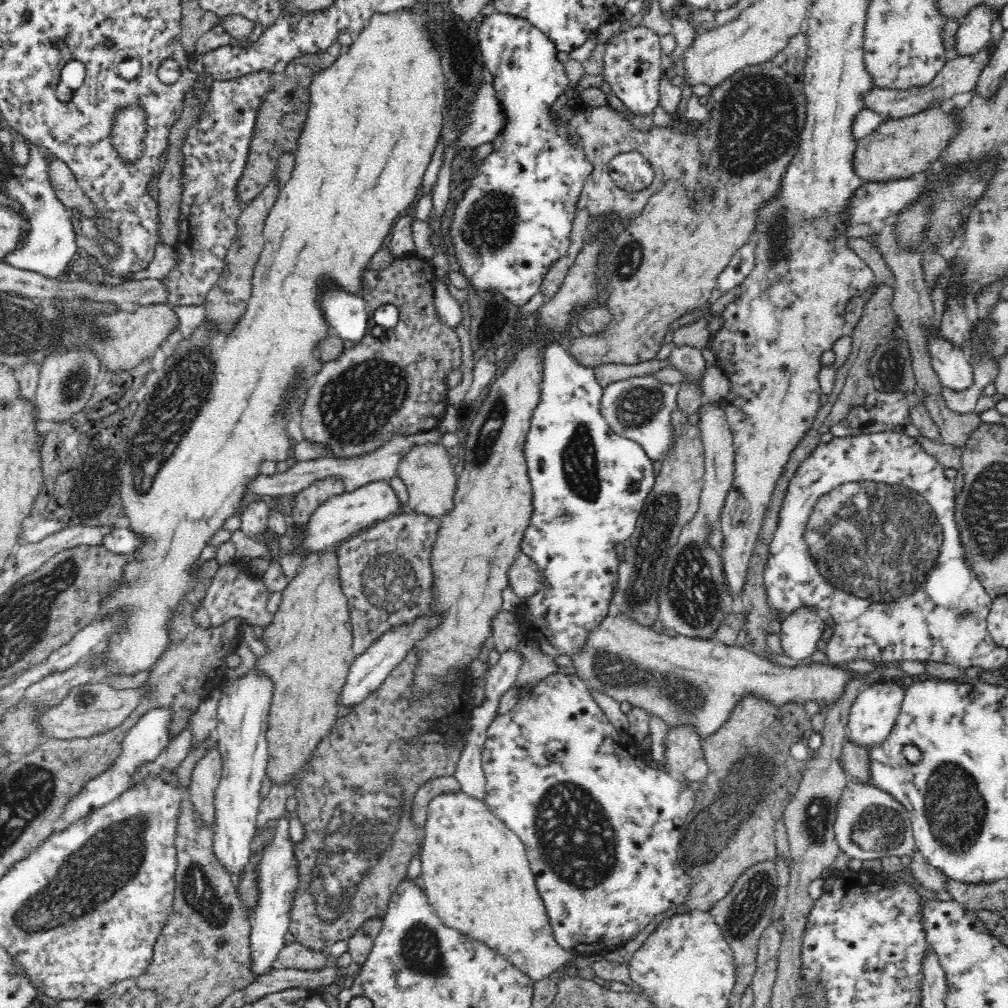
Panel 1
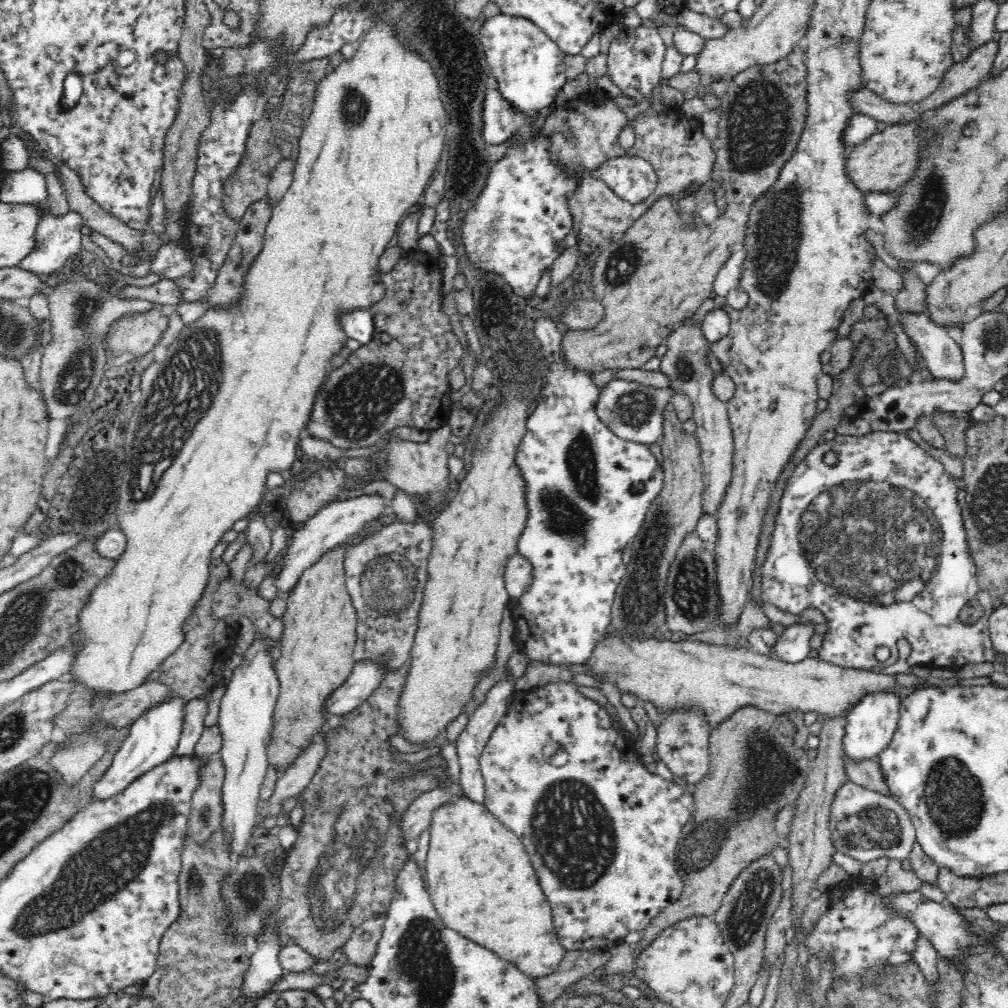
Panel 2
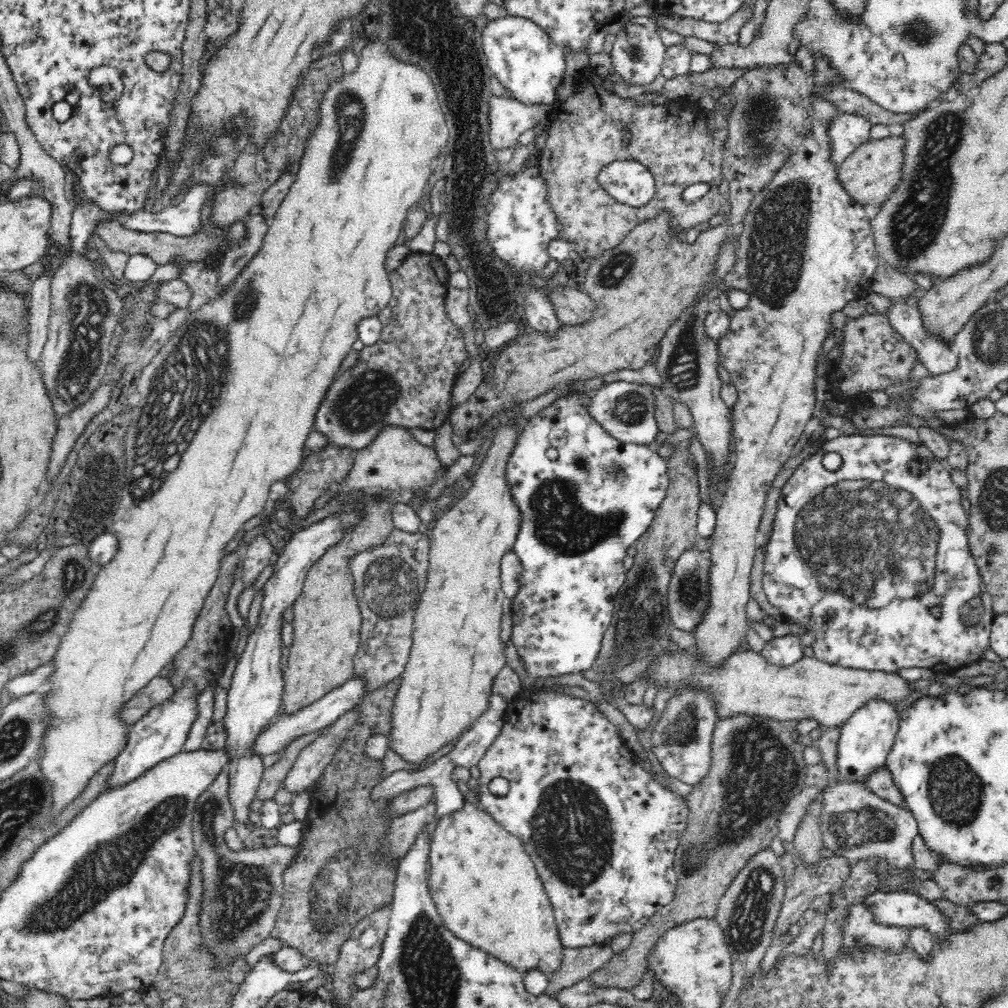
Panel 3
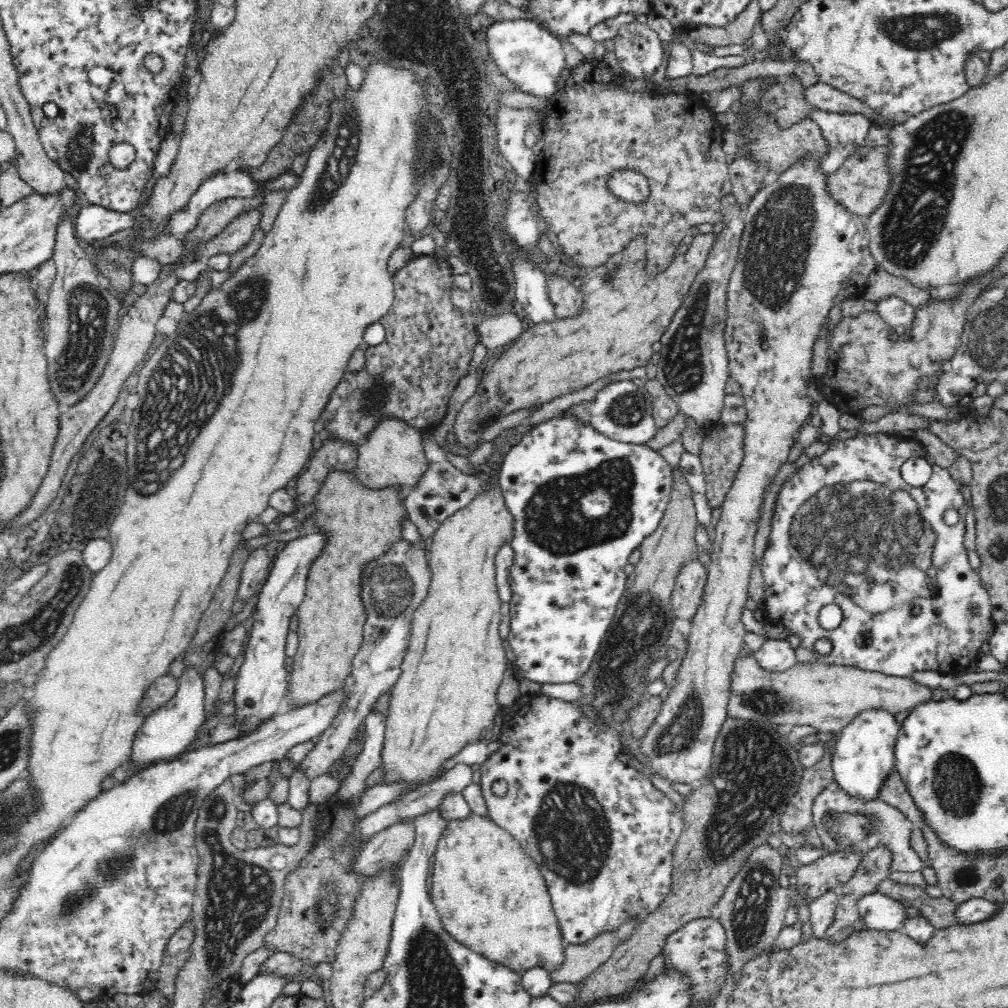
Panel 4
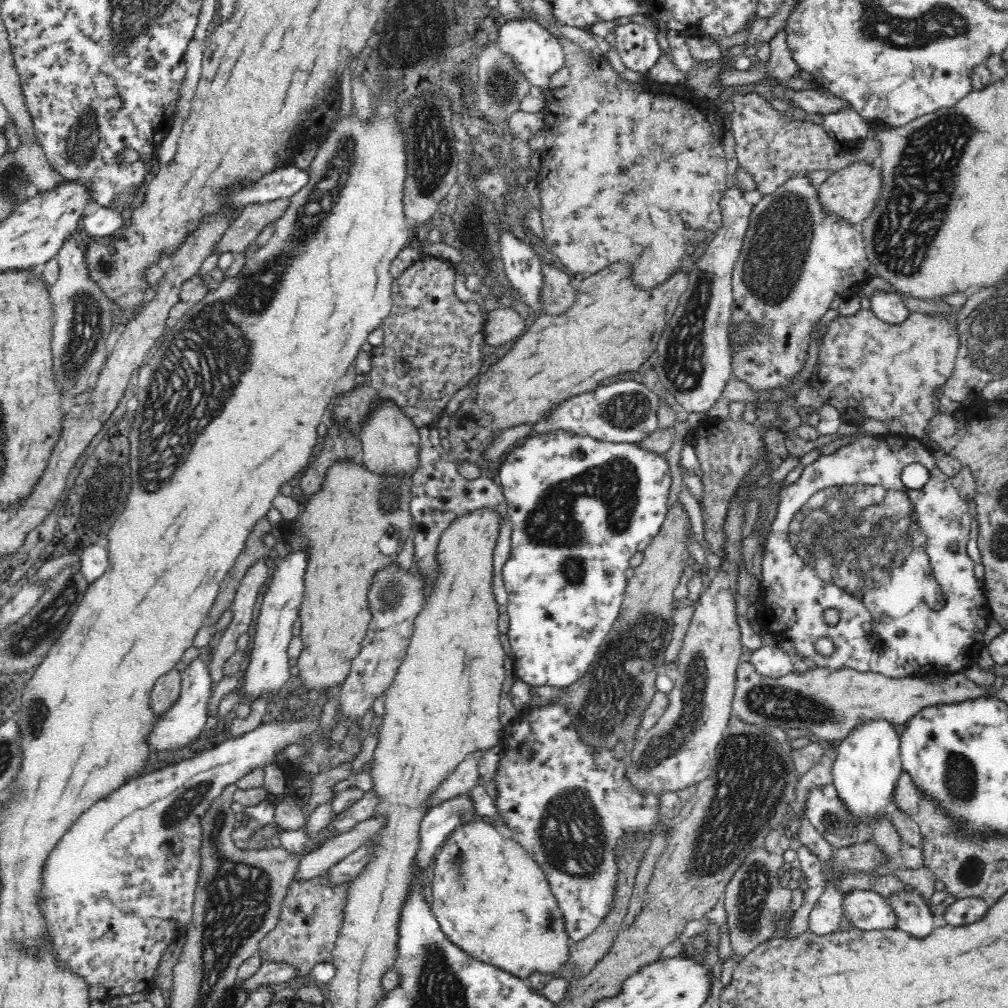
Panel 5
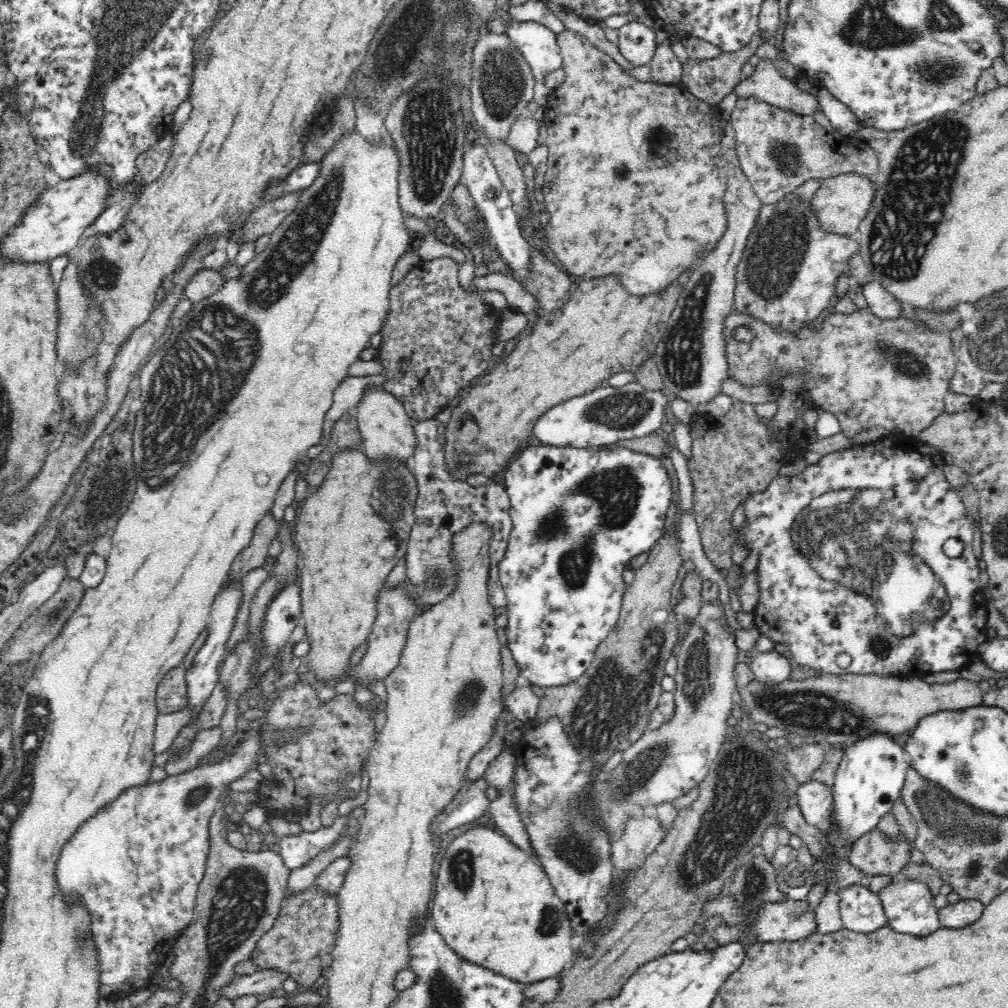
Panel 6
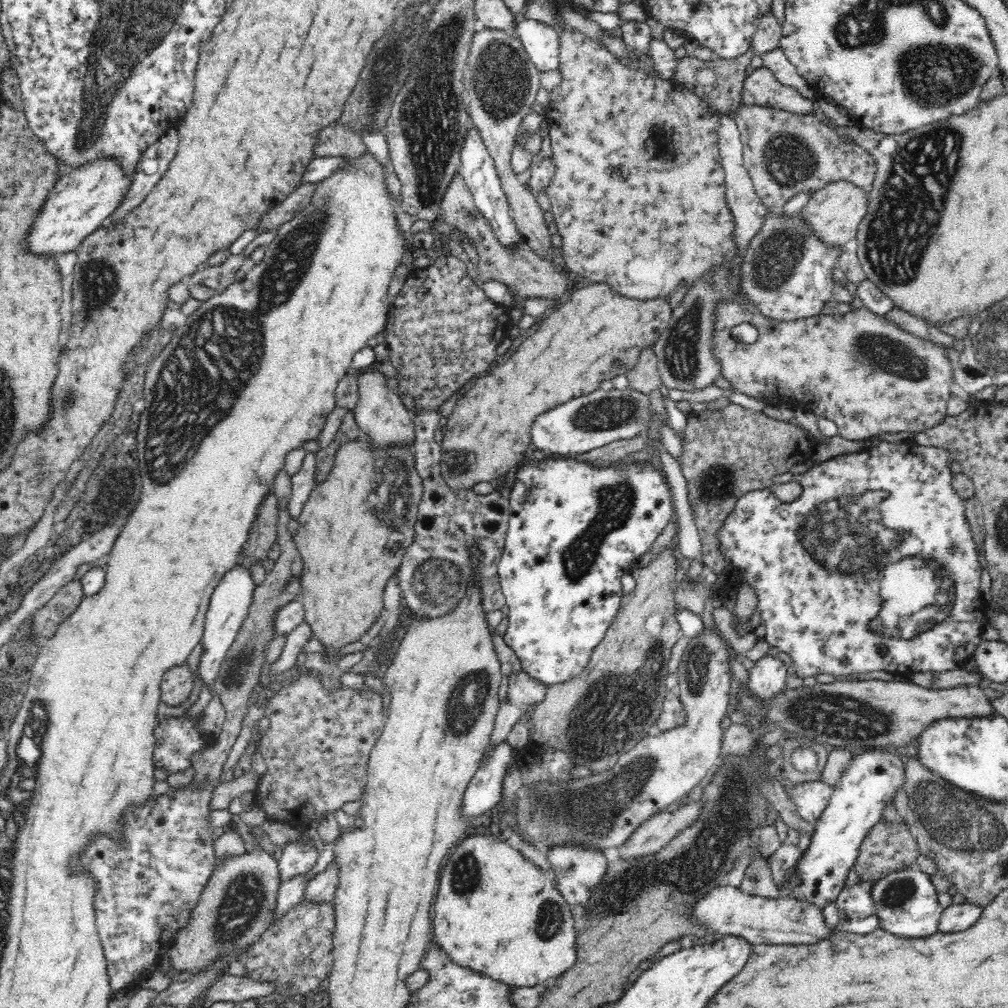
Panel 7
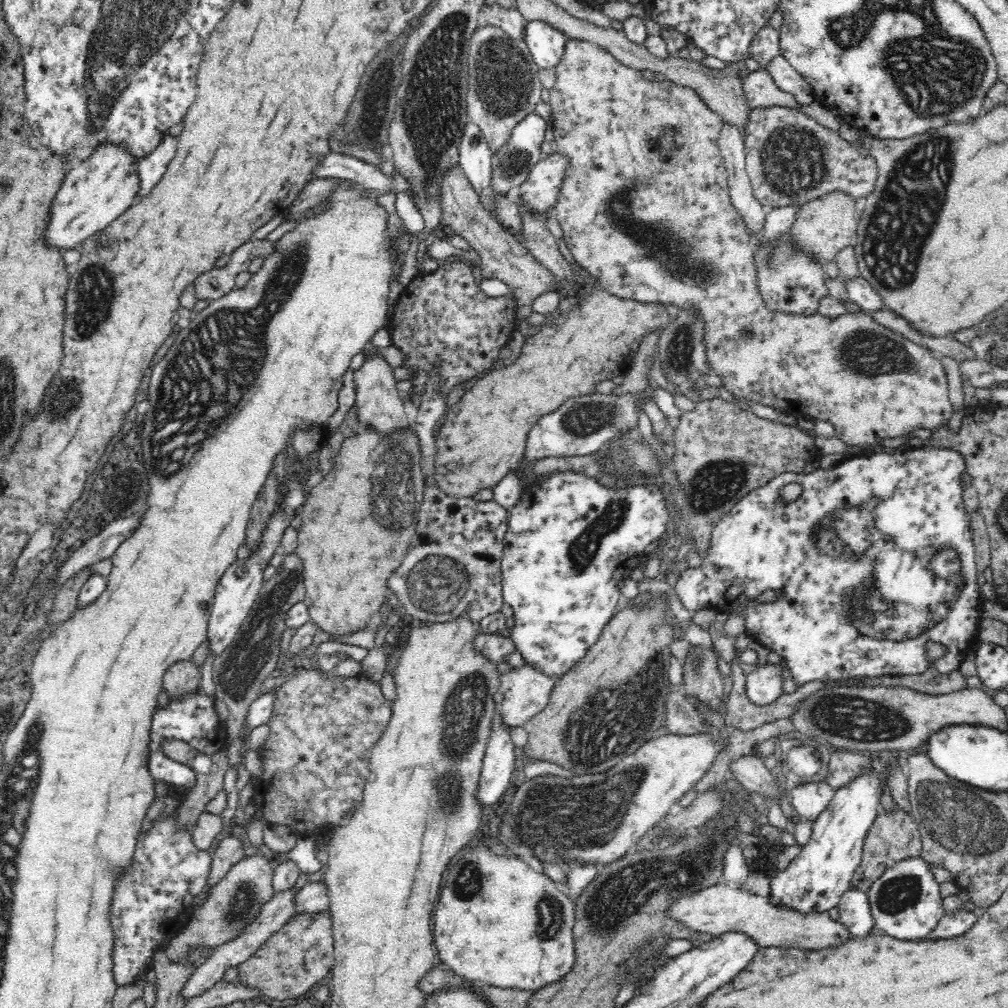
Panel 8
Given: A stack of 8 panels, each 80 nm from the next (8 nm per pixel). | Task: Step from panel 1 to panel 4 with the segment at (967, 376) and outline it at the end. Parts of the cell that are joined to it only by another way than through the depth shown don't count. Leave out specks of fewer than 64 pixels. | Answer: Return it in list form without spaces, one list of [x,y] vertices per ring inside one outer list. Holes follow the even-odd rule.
[[[891,297],[876,304],[876,311],[889,324],[895,334],[906,335],[914,330],[916,307]]]

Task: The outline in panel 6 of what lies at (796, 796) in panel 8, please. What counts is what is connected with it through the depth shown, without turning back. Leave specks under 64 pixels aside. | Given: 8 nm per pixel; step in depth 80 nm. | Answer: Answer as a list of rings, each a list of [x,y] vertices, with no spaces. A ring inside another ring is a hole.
[[[814,781],[800,782],[796,790],[798,808],[804,818],[823,834],[830,832],[834,812],[833,787]]]

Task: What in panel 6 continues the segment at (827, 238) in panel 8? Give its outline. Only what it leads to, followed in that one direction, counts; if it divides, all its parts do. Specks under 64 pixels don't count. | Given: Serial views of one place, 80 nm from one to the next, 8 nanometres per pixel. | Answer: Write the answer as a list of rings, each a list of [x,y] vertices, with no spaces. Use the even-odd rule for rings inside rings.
[[[848,172],[834,178],[824,179],[824,183],[816,190],[811,203],[812,209],[821,220],[821,226],[829,232],[852,235],[859,230],[864,218],[875,202],[875,180],[869,178],[866,173]]]

